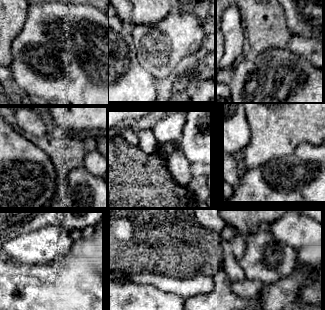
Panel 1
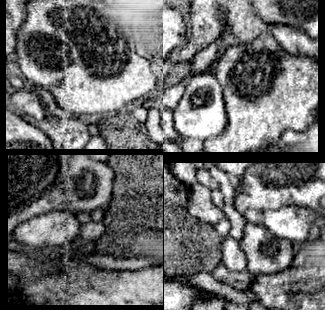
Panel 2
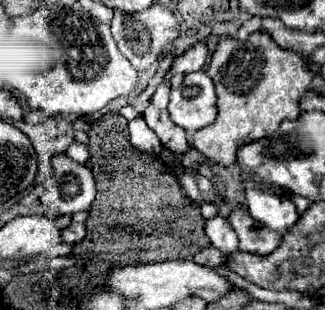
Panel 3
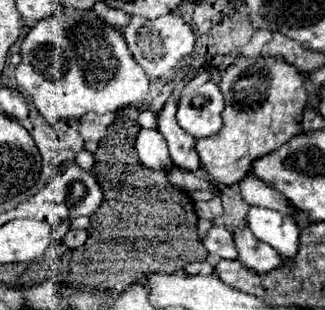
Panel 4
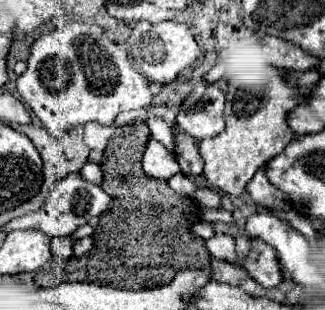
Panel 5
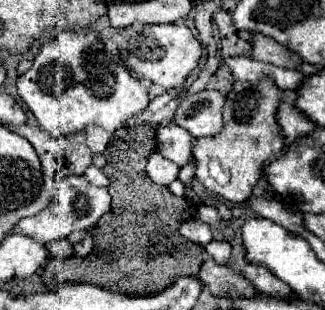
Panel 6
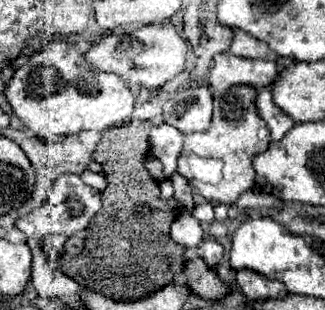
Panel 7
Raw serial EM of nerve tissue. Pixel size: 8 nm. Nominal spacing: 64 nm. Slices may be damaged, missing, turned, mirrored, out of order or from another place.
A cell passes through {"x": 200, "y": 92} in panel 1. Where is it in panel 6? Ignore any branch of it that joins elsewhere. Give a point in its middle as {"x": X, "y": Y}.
{"x": 201, "y": 115}

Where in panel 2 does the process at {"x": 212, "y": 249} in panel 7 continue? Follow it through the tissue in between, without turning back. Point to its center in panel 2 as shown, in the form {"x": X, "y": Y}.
{"x": 233, "y": 257}

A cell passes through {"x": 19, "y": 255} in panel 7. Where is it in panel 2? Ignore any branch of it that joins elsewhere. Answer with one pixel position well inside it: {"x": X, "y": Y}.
{"x": 53, "y": 229}

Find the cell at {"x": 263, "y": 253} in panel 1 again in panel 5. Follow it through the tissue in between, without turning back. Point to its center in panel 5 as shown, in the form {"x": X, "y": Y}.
{"x": 262, "y": 263}

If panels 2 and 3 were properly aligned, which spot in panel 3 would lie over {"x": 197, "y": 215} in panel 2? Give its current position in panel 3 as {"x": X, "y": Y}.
{"x": 186, "y": 196}

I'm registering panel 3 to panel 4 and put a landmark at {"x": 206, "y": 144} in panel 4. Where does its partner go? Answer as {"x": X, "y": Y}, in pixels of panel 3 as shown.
{"x": 198, "y": 135}

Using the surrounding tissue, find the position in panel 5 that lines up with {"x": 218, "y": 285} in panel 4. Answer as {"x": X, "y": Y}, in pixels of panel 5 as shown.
{"x": 225, "y": 288}

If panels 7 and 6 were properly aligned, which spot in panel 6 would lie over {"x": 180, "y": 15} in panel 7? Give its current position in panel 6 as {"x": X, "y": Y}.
{"x": 193, "y": 19}

